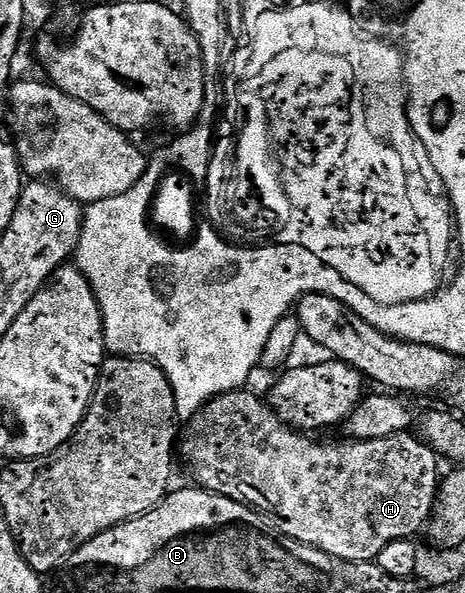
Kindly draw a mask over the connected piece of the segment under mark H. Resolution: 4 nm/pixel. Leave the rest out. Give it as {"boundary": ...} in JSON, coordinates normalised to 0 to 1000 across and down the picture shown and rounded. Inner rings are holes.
{"boundary":[[[508,659],[503,663],[477,663],[473,669],[462,669],[441,685],[437,695],[428,698],[419,717],[411,723],[411,732],[402,737],[402,745],[391,745],[389,764],[402,769],[402,777],[411,782],[411,798],[419,803],[417,816],[430,825],[445,825],[454,831],[475,835],[484,841],[501,841],[527,855],[535,855],[546,865],[557,867],[602,906],[645,912],[652,919],[662,919],[675,926],[686,926],[718,939],[723,948],[753,949],[759,946],[804,946],[815,941],[819,929],[837,922],[854,909],[884,909],[895,902],[901,890],[920,884],[927,857],[935,853],[935,836],[944,831],[944,813],[948,796],[944,798],[944,782],[948,772],[908,735],[877,727],[856,730],[837,740],[802,740],[800,744],[757,744],[735,740],[738,744],[667,744],[658,728],[630,723],[613,715],[598,703],[589,690],[572,675],[566,676],[548,663],[533,659]]]}

